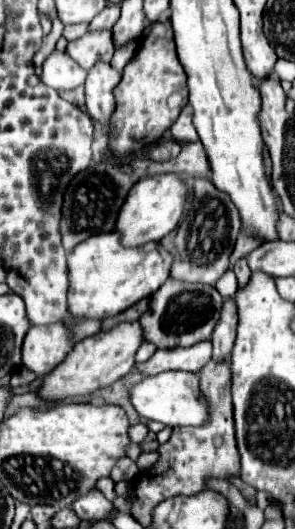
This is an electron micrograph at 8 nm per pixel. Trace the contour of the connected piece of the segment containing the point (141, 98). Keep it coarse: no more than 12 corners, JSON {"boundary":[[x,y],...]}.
{"boundary":[[154,22],[114,90],[110,148],[132,156],[188,104],[170,22]]}

